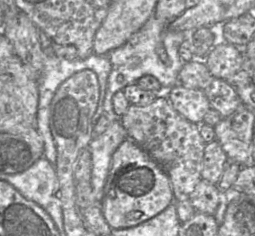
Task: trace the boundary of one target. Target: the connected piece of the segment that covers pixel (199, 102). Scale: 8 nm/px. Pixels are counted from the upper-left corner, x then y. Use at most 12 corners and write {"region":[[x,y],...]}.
{"region":[[178,83],[166,92],[170,104],[194,124],[211,107],[203,90]]}

